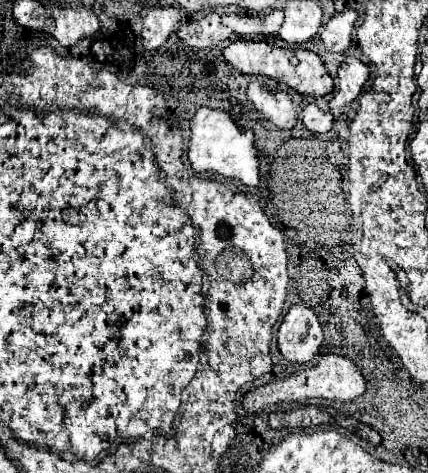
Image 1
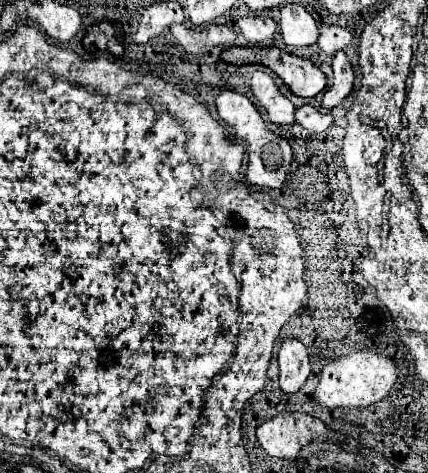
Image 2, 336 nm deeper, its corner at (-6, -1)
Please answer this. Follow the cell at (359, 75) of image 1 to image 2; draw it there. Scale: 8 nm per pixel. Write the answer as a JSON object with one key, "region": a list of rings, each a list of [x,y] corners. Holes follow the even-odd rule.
{"region":[[[338,52],[334,56],[332,70],[334,70],[332,86],[322,96],[322,102],[320,102],[322,108],[332,108],[332,106],[340,104],[352,92],[352,86],[354,86],[354,70],[352,70],[352,64],[348,62],[344,52]]]}

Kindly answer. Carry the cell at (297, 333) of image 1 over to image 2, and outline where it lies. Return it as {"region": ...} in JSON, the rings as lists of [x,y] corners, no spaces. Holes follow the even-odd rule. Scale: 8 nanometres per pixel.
{"region":[[[286,340],[278,352],[280,388],[286,394],[296,394],[310,374],[308,350],[300,340]]]}

